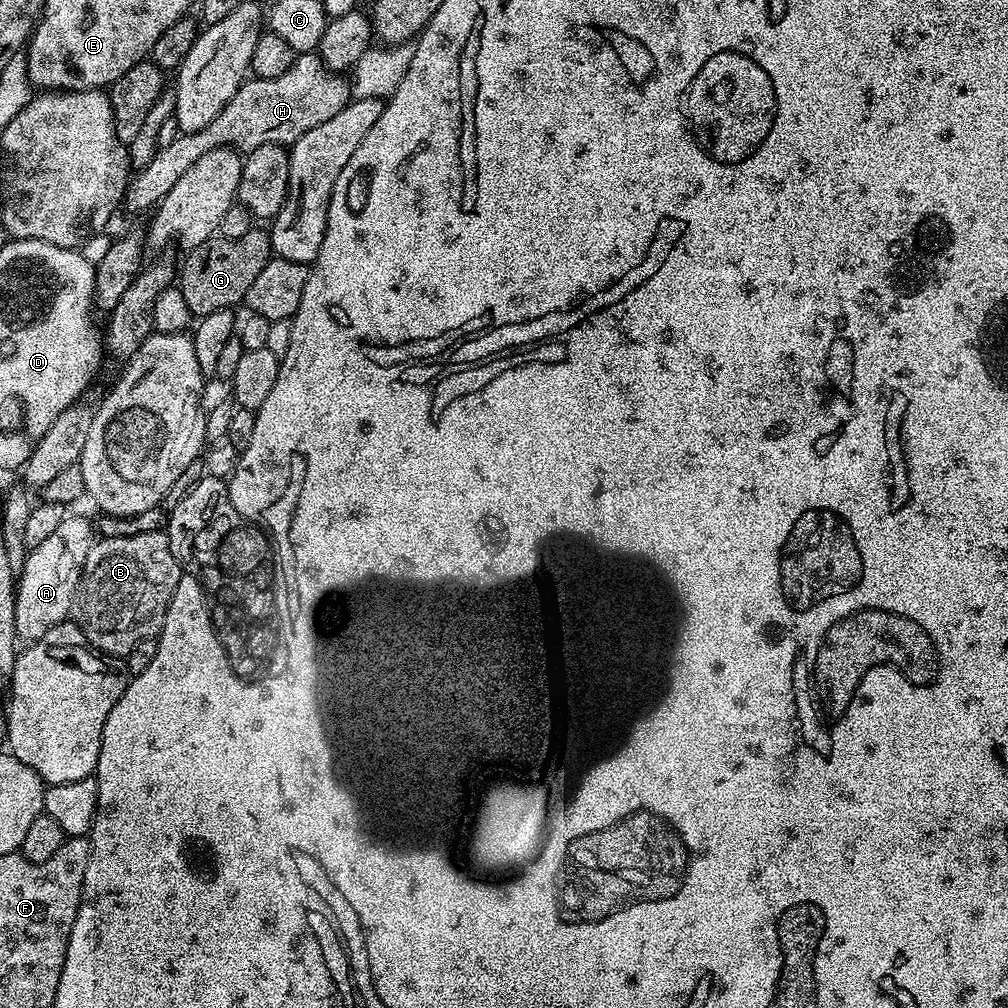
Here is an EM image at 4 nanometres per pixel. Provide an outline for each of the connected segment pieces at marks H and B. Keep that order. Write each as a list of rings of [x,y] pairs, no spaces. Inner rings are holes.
[[[301,52],[296,61],[278,78],[248,78],[208,126],[194,133],[183,133],[170,146],[157,148],[154,158],[131,177],[126,193],[126,208],[132,212],[155,209],[160,199],[170,194],[170,186],[206,154],[215,148],[235,148],[247,154],[263,144],[290,146],[306,130],[322,126],[348,104],[350,84],[339,72],[331,72],[316,52]]]
[[[167,531],[97,539],[90,554],[86,554],[86,566],[74,590],[71,623],[77,624],[92,647],[105,657],[127,657],[128,652],[138,646],[138,642],[159,637],[170,598],[174,598],[181,575],[182,565],[174,558]]]

